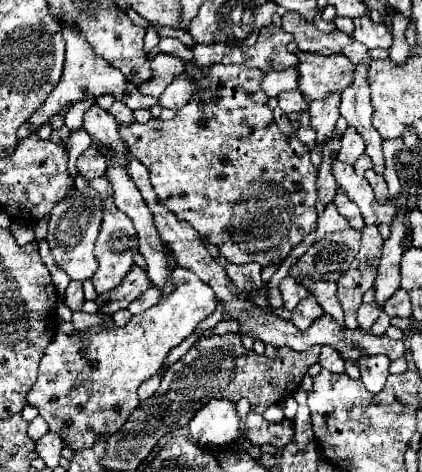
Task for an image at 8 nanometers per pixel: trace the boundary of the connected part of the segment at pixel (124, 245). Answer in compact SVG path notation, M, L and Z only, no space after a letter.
M104 175L100 179L94 179L94 181L90 181L90 185L104 197L102 201L106 205L102 229L100 229L100 235L98 235L98 241L96 241L96 251L94 251L100 267L92 277L96 293L104 293L104 291L110 291L110 289L118 287L122 283L122 279L126 277L126 273L132 269L134 257L138 255L138 235L136 235L136 229L134 229L132 221L116 205L112 205L112 189L110 189L108 177Z

